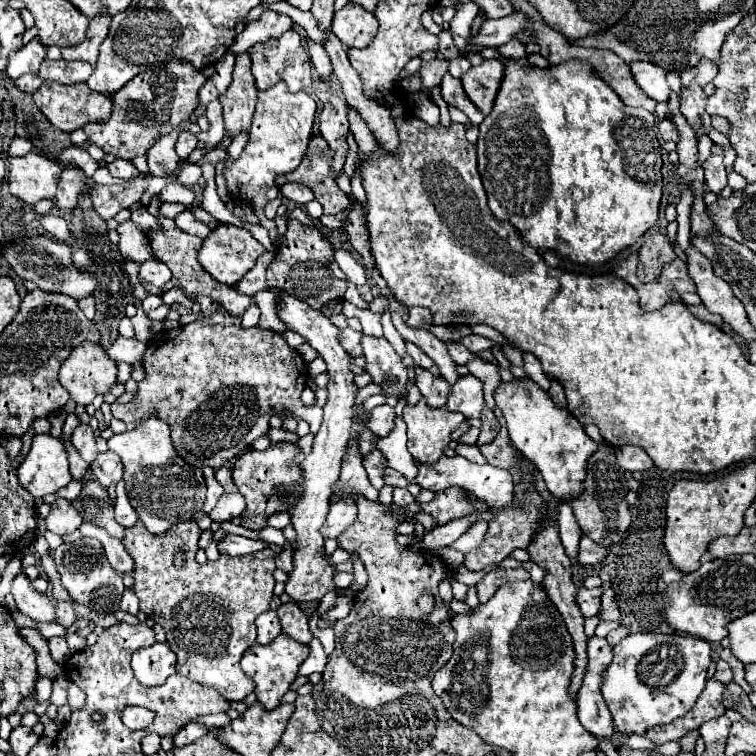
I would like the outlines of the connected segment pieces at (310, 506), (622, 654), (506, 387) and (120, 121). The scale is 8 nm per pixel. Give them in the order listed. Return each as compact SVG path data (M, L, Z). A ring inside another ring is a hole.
M278 290L276 314L286 324L288 330L298 332L314 350L318 350L318 354L328 364L328 378L330 380L328 380L328 402L324 406L324 420L322 420L322 426L314 438L312 452L304 458L304 462L300 466L304 472L302 474L304 476L304 494L298 498L298 502L294 504L292 514L290 514L292 524L298 532L298 538L296 538L296 552L294 552L294 570L288 574L288 582L286 582L286 594L292 596L296 602L320 600L336 588L336 584L334 584L336 570L322 558L320 550L322 550L324 538L320 536L318 530L326 520L332 484L340 476L340 464L342 464L342 458L346 452L346 444L350 440L350 426L352 426L352 414L354 414L352 406L354 406L354 398L356 398L354 372L350 370L352 358L346 354L346 350L342 350L342 346L338 342L340 330L324 314L320 314L320 310L314 310L306 302L292 298L284 290Z
M636 632L628 634L618 646L614 646L614 660L604 674L602 694L612 712L614 724L620 732L644 734L656 724L668 724L678 716L684 716L700 696L706 684L706 670L710 666L710 644L702 638L688 634L654 634L654 632ZM644 666L650 666L650 672L664 668L664 686L650 686L642 680ZM628 692L628 696L624 696ZM618 700L630 706L616 706Z
M530 378L502 382L494 392L494 400L506 418L512 444L530 462L534 462L534 466L538 466L548 490L556 496L556 500L570 500L578 496L586 476L586 460L598 448L598 444L584 432L584 426L566 408L558 408L550 394Z
M170 60L160 66L160 76L146 70L138 74L138 78L132 78L122 90L118 90L118 94L112 96L114 106L110 118L106 122L88 122L84 126L84 132L106 154L110 152L116 158L132 160L134 156L146 154L154 138L170 134L170 130L176 130L192 116L198 100L198 90L204 82L204 74L200 70L194 70L190 62Z

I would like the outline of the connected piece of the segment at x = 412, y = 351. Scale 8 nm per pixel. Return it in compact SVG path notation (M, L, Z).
M406 342L406 356L410 358L410 362L412 362L414 366L424 368L424 370L432 372L434 376L438 376L438 368L434 366L434 362L432 362L430 358L426 358L426 354L422 354L422 352L418 350L418 346L414 346L412 342Z

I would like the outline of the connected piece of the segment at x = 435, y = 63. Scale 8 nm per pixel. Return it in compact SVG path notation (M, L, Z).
M430 60L430 62L422 62L420 66L420 76L422 76L422 84L424 86L436 86L440 84L442 76L448 72L448 62L446 60Z

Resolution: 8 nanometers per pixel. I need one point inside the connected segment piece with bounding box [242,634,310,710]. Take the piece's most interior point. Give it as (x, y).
(273, 668)

